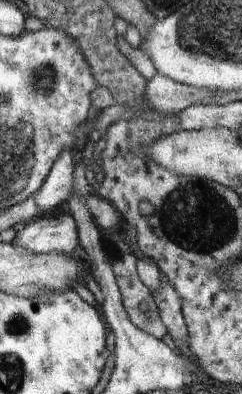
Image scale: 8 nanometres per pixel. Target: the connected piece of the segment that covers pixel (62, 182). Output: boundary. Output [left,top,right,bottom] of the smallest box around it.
[35,148,75,211]

